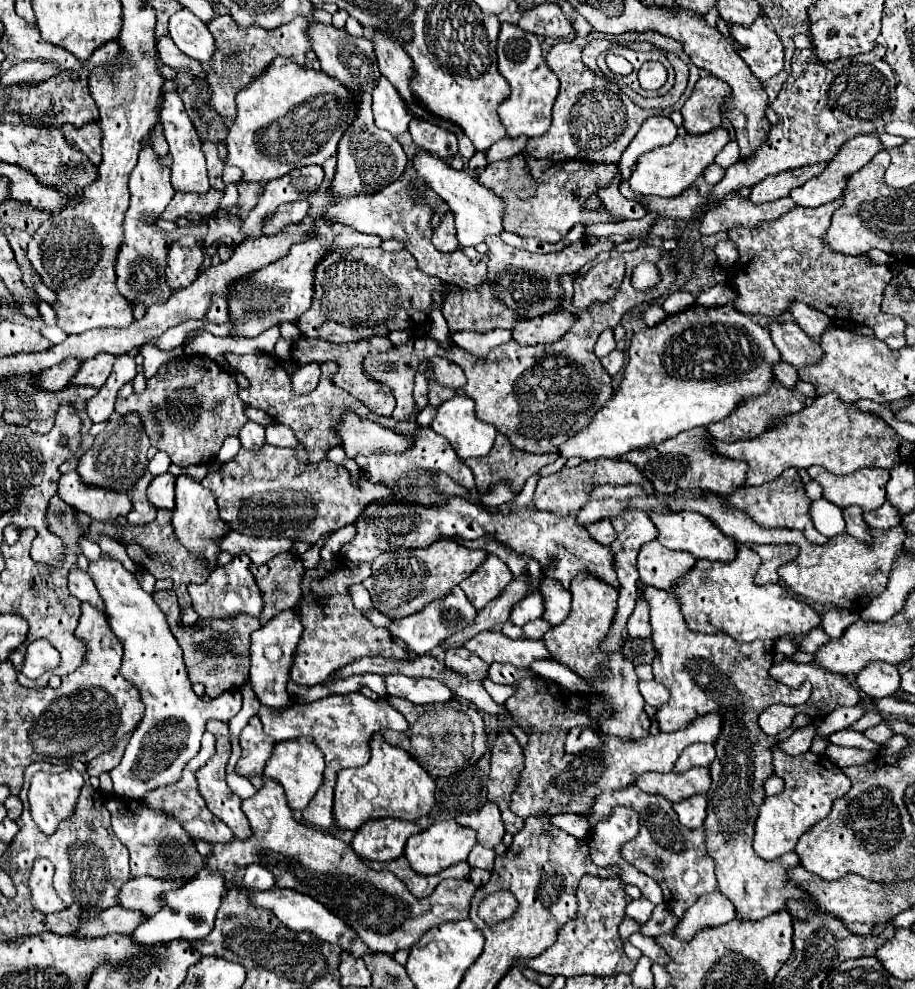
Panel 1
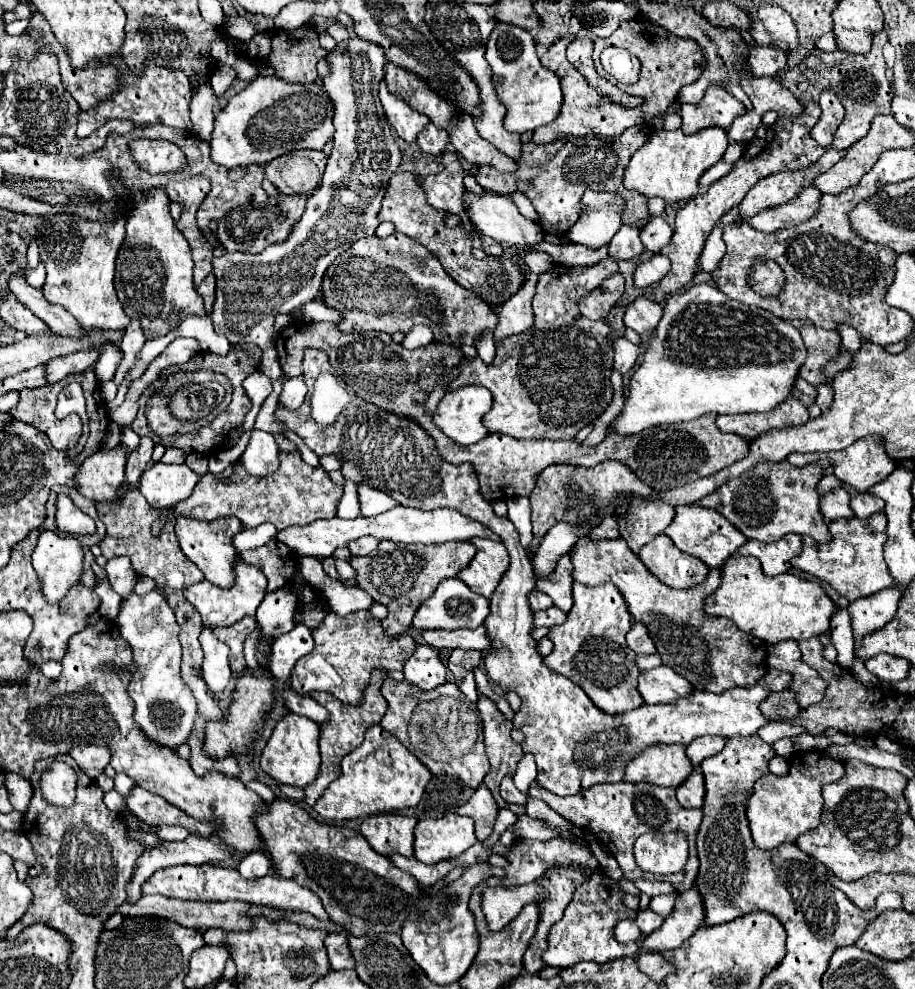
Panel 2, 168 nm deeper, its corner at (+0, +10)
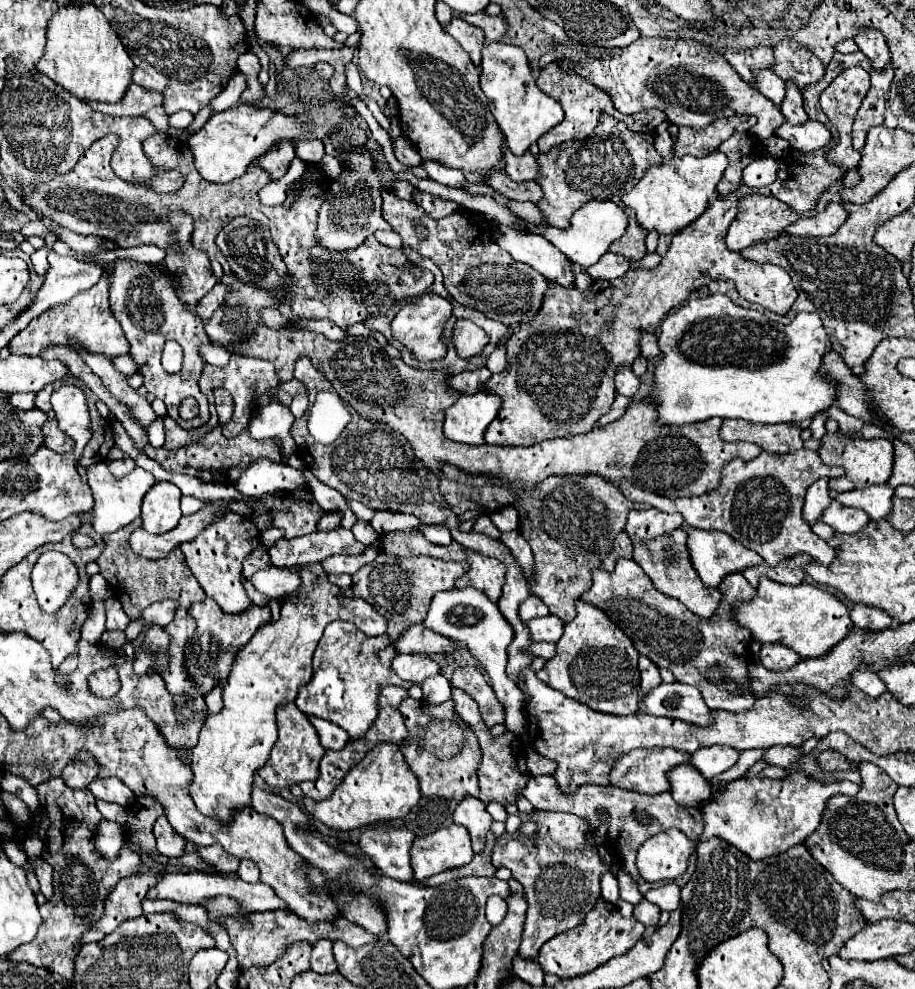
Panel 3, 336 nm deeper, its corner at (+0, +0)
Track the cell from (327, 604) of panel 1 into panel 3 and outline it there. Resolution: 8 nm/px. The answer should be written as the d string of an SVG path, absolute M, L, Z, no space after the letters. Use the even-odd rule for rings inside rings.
M335 620L331 622L313 654L313 676L309 684L299 688L295 698L297 708L307 716L325 718L343 730L351 738L359 738L377 718L377 694L381 684L395 684L409 688L411 684L401 682L401 678L391 668L397 650L385 636L367 636L353 622Z

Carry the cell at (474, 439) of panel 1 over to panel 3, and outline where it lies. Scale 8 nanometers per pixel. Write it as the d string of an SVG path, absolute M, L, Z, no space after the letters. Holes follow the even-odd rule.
M465 394L449 410L445 410L443 432L453 442L481 446L485 444L483 434L487 426L495 420L499 408L501 398L495 394Z

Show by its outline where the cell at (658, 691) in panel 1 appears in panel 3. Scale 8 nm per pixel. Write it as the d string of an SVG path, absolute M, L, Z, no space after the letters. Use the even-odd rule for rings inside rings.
M661 682L639 700L639 706L645 710L645 714L677 718L697 726L711 722L709 708L705 706L699 690L681 682Z

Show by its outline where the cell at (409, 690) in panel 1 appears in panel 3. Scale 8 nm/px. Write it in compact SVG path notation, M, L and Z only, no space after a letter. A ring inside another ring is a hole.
M399 654L393 660L393 670L399 678L411 684L423 684L423 680L437 676L441 672L439 664L423 654Z

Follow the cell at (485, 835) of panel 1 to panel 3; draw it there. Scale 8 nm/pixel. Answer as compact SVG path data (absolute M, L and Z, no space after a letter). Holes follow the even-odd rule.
M469 796L469 798L461 800L459 806L455 808L453 820L455 820L455 824L461 824L469 830L473 850L481 852L485 848L485 836L491 830L491 822L493 822L485 804L479 798Z

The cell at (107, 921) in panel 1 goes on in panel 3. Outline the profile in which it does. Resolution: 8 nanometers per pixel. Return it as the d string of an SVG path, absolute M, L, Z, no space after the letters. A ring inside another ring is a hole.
M273 910L273 912L251 912L245 918L233 918L233 916L225 916L223 924L229 932L231 944L237 950L237 960L241 968L249 968L249 966L267 966L273 960L277 960L283 952L285 946L299 942L299 940L307 940L311 944L319 942L321 938L327 938L331 942L341 940L353 948L359 948L363 944L369 942L377 942L379 938L365 932L361 926L351 924L345 918L337 918L333 922L307 922L303 918L297 918L297 914L287 912L287 910Z

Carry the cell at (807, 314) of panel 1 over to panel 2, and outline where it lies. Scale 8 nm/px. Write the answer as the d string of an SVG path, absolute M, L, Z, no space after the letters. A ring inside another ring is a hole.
M841 326L839 334L841 334L841 340L843 340L843 348L849 348L849 352L857 354L857 350L861 348L859 332L853 330L853 328L849 328L849 326Z

